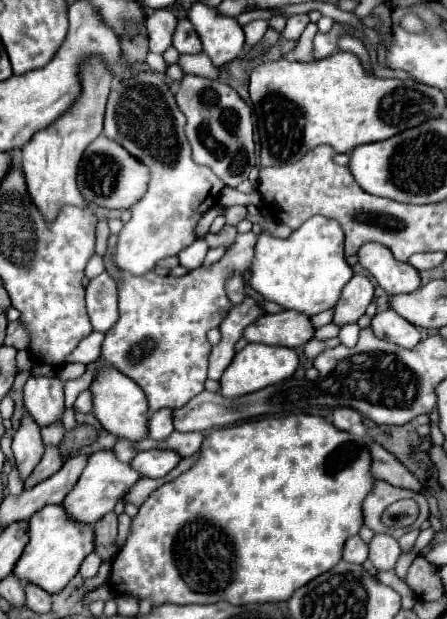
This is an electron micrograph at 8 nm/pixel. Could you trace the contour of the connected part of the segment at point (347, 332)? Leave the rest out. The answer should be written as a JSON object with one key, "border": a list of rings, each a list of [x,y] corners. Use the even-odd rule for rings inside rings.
{"border":[[[346,324],[346,326],[340,328],[338,338],[340,338],[340,342],[342,342],[344,346],[354,346],[354,344],[358,342],[358,332],[360,332],[358,324]]]}

